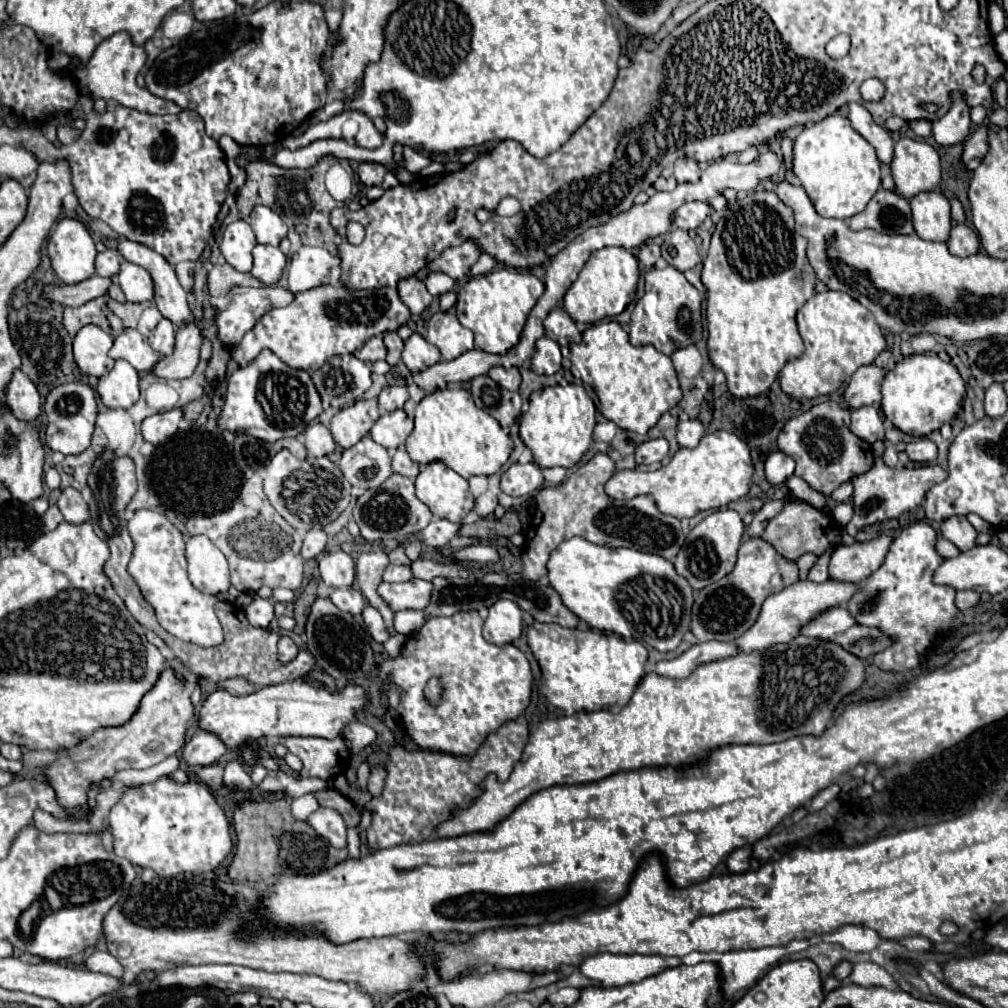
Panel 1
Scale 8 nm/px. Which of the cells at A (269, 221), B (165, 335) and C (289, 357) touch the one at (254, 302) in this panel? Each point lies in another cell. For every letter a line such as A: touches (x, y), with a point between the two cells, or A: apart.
A: apart
B: apart
C: touches (260, 318)

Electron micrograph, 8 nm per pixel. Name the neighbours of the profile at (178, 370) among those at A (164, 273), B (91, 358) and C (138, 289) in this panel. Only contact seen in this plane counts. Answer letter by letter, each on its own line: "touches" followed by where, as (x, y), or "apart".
A: touches (185, 323)
B: apart
C: apart

